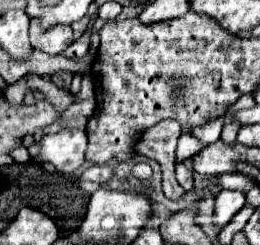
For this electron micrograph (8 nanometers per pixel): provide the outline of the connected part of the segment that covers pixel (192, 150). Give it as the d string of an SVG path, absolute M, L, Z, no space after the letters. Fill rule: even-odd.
M183 134L183 136L179 138L177 150L175 150L175 154L177 154L175 160L177 160L177 162L185 162L185 160L193 158L195 154L199 154L203 148L205 148L205 144L203 144L199 138L195 138L193 134Z

